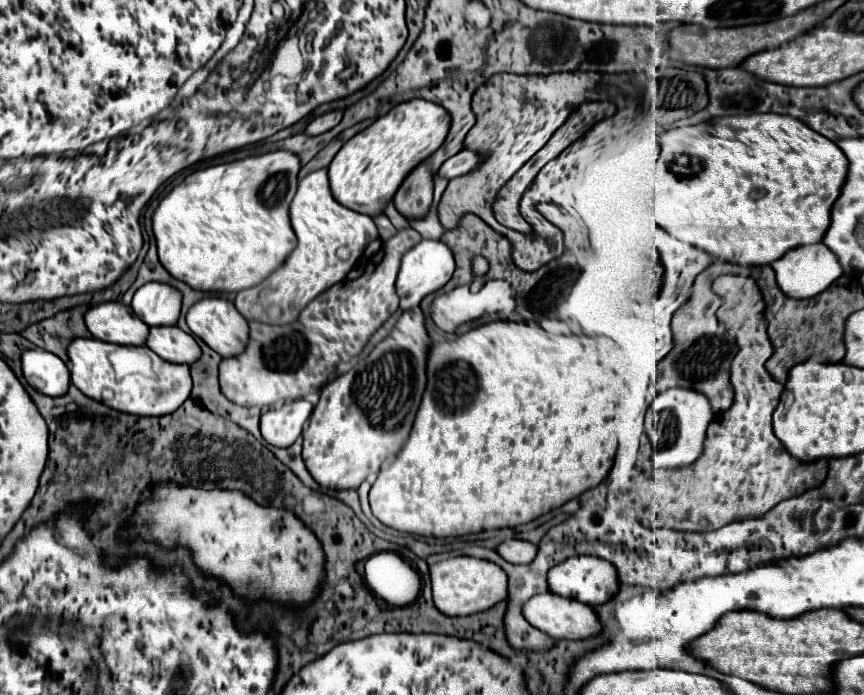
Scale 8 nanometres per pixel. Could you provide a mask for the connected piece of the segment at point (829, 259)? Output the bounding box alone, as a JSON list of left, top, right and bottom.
[771,243,843,299]

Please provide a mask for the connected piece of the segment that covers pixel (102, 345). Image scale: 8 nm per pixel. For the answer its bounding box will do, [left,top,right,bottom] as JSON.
[69,339,191,417]

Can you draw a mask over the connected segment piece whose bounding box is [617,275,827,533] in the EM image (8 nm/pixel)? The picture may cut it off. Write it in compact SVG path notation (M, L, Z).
M723 275L713 281L713 291L717 295L723 295L723 305L719 307L717 317L723 325L727 325L729 331L737 335L737 345L739 345L739 353L735 355L731 363L731 383L735 387L735 401L727 411L719 413L709 425L703 457L699 457L695 465L689 465L687 469L673 469L673 471L655 469L649 477L643 477L637 473L633 485L629 483L629 489L621 491L621 495L617 497L619 507L627 515L633 515L645 527L667 527L675 531L695 531L695 533L715 531L733 521L761 517L769 509L773 509L777 503L791 499L795 495L801 495L807 489L819 487L827 477L827 459L819 459L815 463L799 461L791 457L783 449L783 445L779 445L777 437L773 437L771 413L775 405L779 403L783 385L777 383L765 369L765 361L773 355L773 345L767 337L767 323L763 321L765 303L763 303L759 287L755 285L751 277Z

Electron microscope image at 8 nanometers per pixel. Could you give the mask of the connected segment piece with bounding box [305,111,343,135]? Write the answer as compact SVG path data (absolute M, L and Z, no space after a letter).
M329 111L329 113L325 113L325 115L317 117L317 119L313 119L313 121L307 125L305 133L307 133L307 135L321 135L321 133L333 129L333 127L341 121L341 117L343 117L341 111Z

